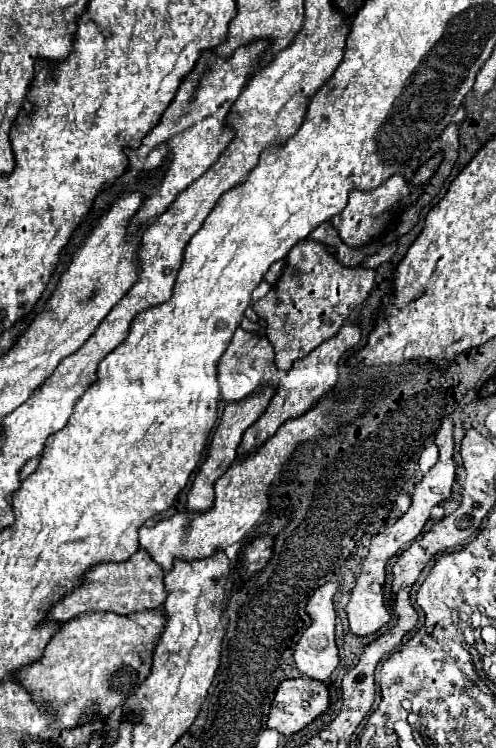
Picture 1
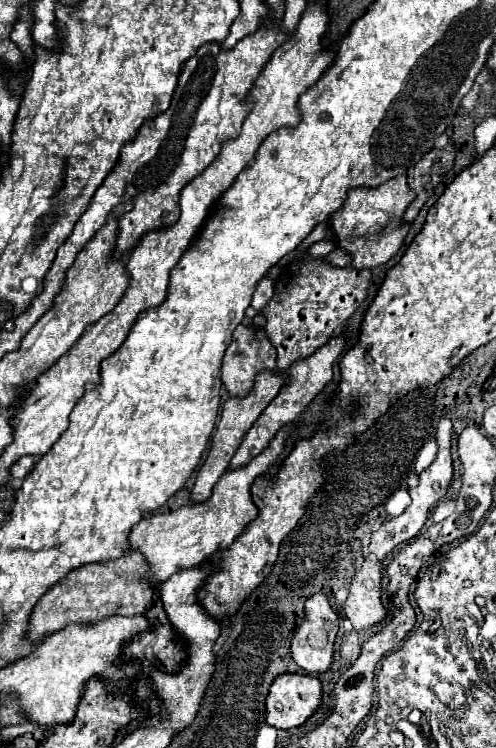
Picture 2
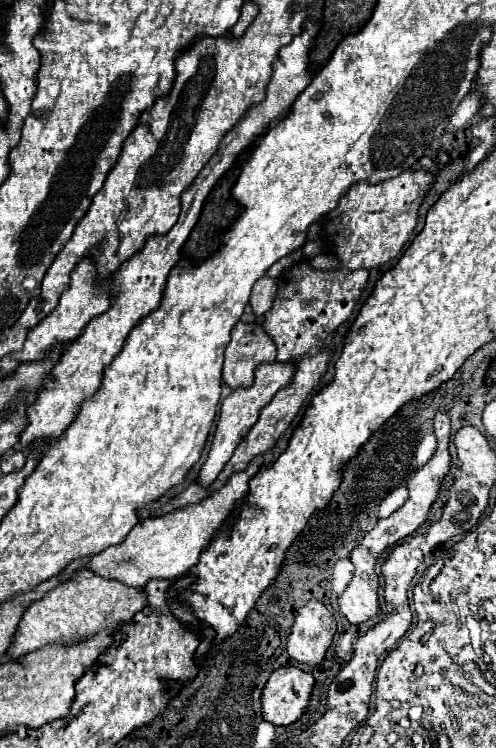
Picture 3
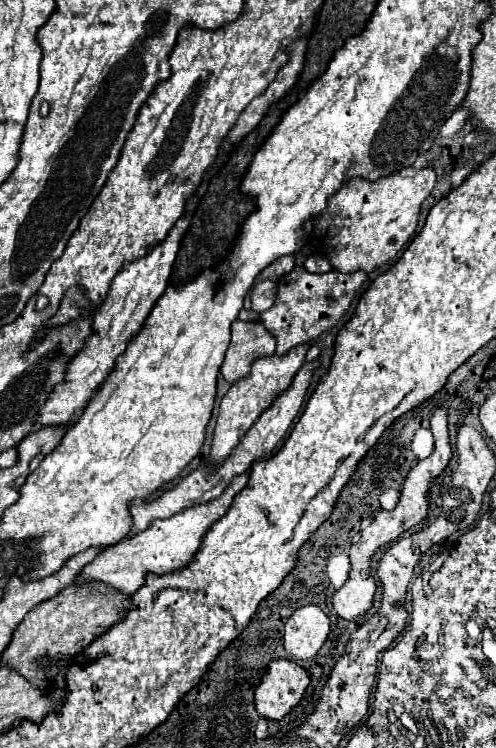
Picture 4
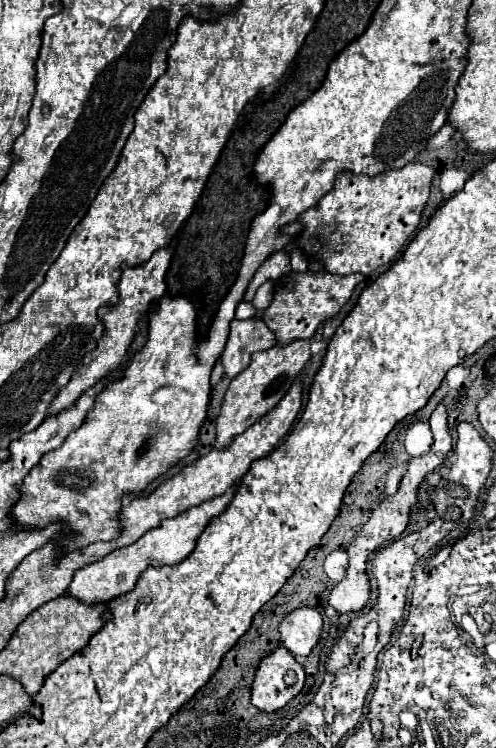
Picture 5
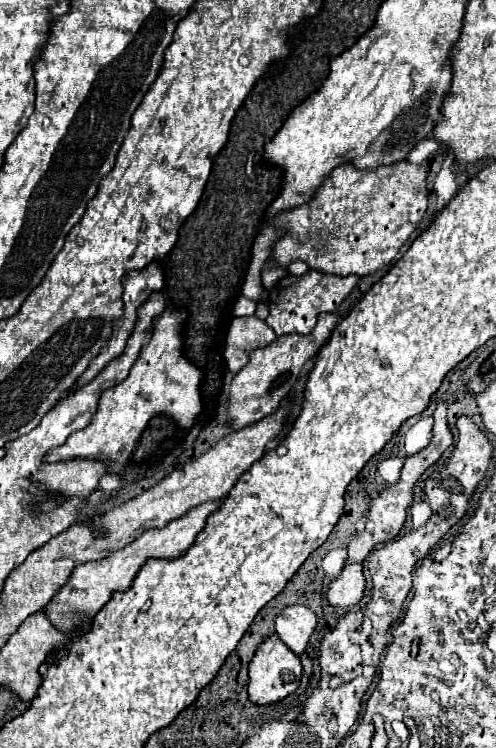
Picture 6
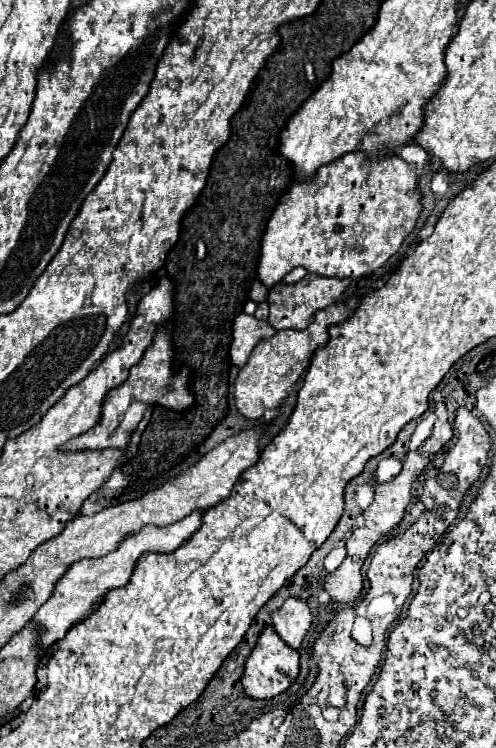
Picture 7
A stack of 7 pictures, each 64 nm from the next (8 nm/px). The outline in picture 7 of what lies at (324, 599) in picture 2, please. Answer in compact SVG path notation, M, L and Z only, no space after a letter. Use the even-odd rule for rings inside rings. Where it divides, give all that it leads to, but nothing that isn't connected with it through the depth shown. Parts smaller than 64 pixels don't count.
M288 598L282 604L282 608L272 614L272 620L274 620L274 630L278 632L278 636L290 648L296 648L296 650L302 646L302 640L312 626L310 608L298 598Z

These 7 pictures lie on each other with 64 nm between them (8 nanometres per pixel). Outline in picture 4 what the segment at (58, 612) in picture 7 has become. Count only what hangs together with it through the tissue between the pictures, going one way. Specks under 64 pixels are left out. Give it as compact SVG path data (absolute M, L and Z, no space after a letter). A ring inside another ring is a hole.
M250 472L234 476L232 482L228 484L228 488L220 494L220 498L214 498L214 500L200 504L200 506L186 508L186 510L182 510L182 512L178 512L166 520L154 520L150 528L146 528L138 534L132 534L132 538L128 536L114 546L104 548L88 566L84 566L80 576L84 580L106 582L124 594L134 594L138 588L142 588L148 572L170 574L170 572L182 570L182 566L190 564L190 560L198 552L202 538L210 530L210 526L228 512L234 496L248 484L248 476L250 476Z

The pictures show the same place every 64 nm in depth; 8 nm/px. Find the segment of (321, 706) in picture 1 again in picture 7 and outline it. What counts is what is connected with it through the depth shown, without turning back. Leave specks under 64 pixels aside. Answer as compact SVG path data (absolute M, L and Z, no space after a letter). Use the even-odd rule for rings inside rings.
M272 626L264 628L264 632L260 634L260 640L256 644L256 648L252 650L252 654L246 660L246 668L244 668L244 676L242 676L242 684L244 690L250 698L256 700L268 700L274 698L278 694L282 694L284 690L288 690L296 678L298 678L298 670L300 670L300 662L298 662L298 652L294 648L290 648L276 632Z

